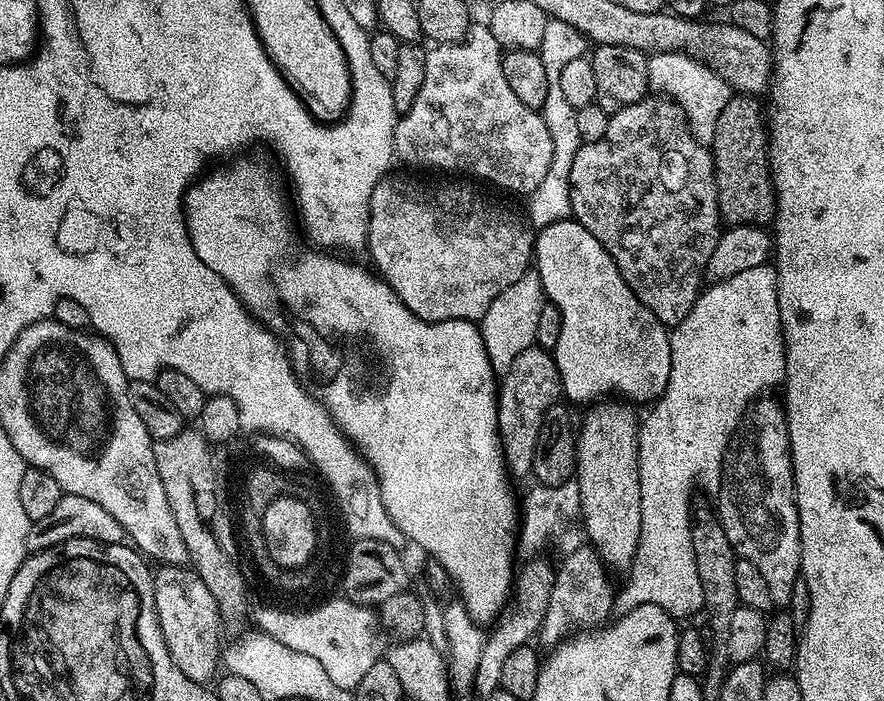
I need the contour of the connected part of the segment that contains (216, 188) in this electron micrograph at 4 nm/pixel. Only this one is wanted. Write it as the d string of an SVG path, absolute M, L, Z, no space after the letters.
M244 158L233 159L231 163L229 163L233 163L229 168L220 168L217 172L209 171L207 174L201 175L199 179L189 187L188 191L184 193L184 222L188 225L188 236L192 240L192 245L198 254L198 258L202 258L202 262L206 262L206 266L210 266L210 270L214 270L214 274L218 274L229 284L229 286L231 286L232 293L244 303L245 308L247 308L257 320L263 322L269 329L275 330L277 333L285 334L284 332L288 332L288 340L286 336L286 351L291 359L293 369L295 369L301 377L307 378L307 376L313 376L313 378L320 383L320 392L318 391L319 403L323 404L324 409L332 415L333 424L335 424L336 427L352 441L352 444L356 447L356 451L359 452L360 455L364 457L364 461L372 467L373 472L376 474L376 481L380 483L380 497L386 506L386 514L394 522L394 526L398 526L398 530L403 534L405 541L412 543L413 540L422 551L429 552L429 554L432 555L431 559L435 561L435 563L441 564L442 567L444 567L445 577L453 580L453 582L456 583L457 590L460 591L460 596L458 596L459 603L464 604L466 610L471 613L472 616L477 617L478 624L482 626L487 625L487 620L490 619L496 611L499 613L501 609L509 603L510 593L514 588L512 551L515 553L518 548L518 496L516 500L515 494L512 493L511 486L508 485L508 480L510 481L510 473L505 467L504 451L500 449L500 427L498 426L498 418L496 417L496 407L498 405L498 374L492 369L492 363L486 354L484 343L480 337L479 327L470 320L443 320L437 324L429 324L427 320L419 320L416 315L414 315L413 312L402 303L398 298L398 294L394 294L392 287L389 286L379 275L373 274L371 271L368 273L366 269L359 268L356 264L347 264L344 260L335 260L335 258L332 257L335 255L325 254L323 251L320 251L321 253L299 252L299 250L296 249L295 242L292 241L292 224L288 221L288 204L290 208L290 200L289 197L288 200L284 197L284 188L280 185L279 178L276 177L266 165L259 164L256 160L240 159Z

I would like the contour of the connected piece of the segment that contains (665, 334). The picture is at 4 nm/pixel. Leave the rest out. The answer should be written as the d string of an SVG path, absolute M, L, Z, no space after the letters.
M574 218L548 224L534 236L534 271L547 303L557 308L562 318L562 334L558 334L554 359L563 395L583 406L611 397L611 392L617 392L617 397L625 401L637 400L644 405L659 400L668 385L672 365L669 329L637 298L602 242Z

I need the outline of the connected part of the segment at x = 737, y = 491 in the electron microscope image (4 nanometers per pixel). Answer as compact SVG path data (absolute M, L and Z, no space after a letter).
M761 398L749 407L736 426L724 452L720 473L720 512L718 519L726 532L730 546L741 560L754 562L762 570L762 578L770 582L770 598L777 609L787 609L794 582L800 574L800 515L796 505L796 483L792 473L792 454L788 437L788 413L779 399Z

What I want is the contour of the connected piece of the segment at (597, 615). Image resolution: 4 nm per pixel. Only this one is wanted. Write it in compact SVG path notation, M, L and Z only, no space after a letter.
M583 547L574 549L556 568L556 581L548 599L548 612L542 618L538 633L538 640L548 650L555 649L557 644L569 639L577 631L576 623L584 624L580 626L600 626L613 615L609 569L601 562L595 548Z

